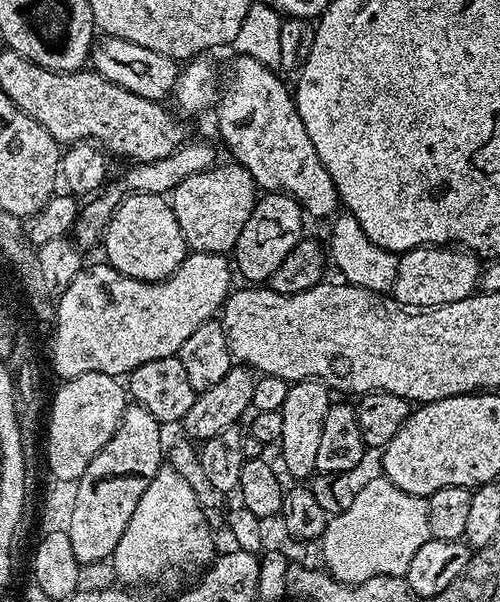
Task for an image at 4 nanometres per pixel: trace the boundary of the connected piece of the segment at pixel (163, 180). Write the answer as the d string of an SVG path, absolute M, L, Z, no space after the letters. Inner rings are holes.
M187 141L167 157L151 163L138 163L130 166L130 170L122 177L120 183L110 182L101 189L93 198L90 198L80 208L79 215L73 228L74 242L80 248L91 247L104 238L105 229L110 223L111 217L117 212L119 204L127 197L127 194L167 195L179 185L179 182L195 173L206 171L216 164L215 149L203 141Z

